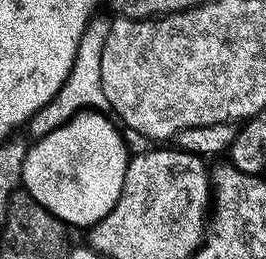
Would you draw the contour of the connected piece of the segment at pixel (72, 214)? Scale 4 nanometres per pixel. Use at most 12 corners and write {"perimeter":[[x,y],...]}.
{"perimeter":[[83,111],[27,148],[21,188],[68,227],[116,207],[131,150]]}

